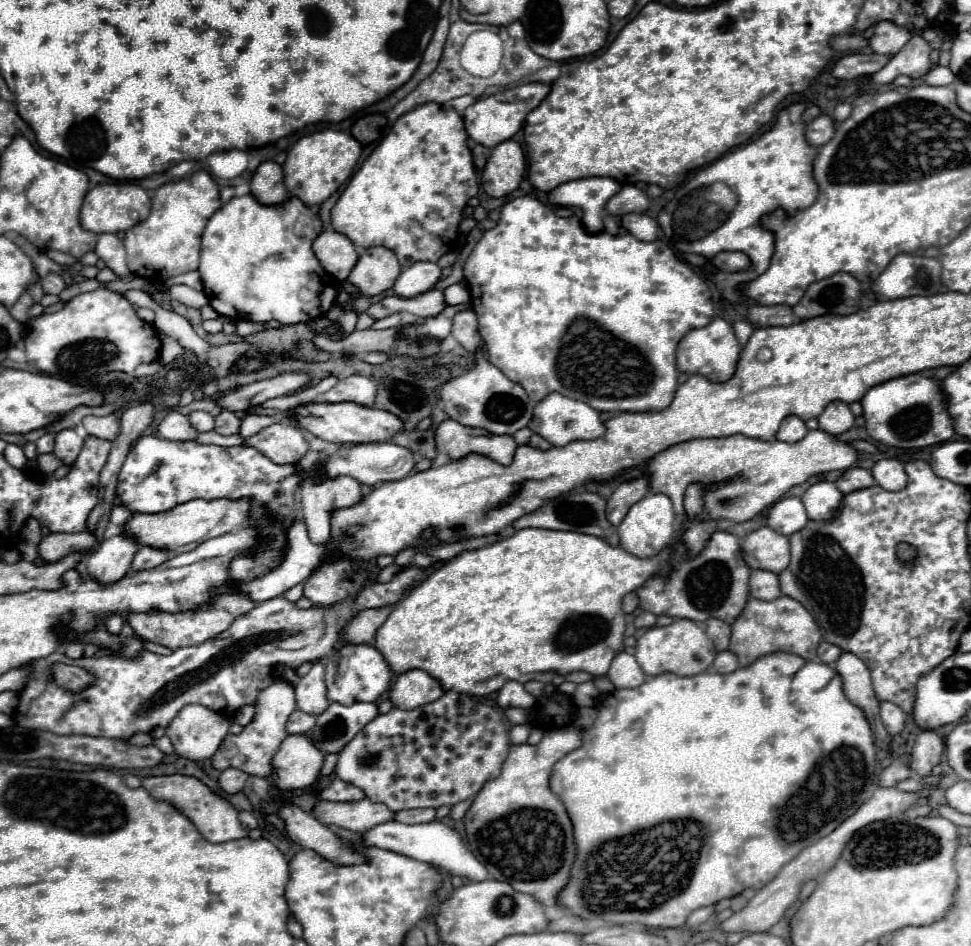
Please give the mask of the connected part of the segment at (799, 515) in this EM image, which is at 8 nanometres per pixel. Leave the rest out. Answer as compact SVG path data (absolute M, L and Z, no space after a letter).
M790 496L790 498L782 498L778 500L768 514L768 526L772 526L772 530L790 536L796 530L802 530L808 522L804 504L800 498Z

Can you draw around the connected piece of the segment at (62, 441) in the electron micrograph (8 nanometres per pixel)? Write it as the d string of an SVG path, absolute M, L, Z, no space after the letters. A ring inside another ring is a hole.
M72 428L62 430L62 432L58 432L58 436L56 436L54 454L56 454L60 460L64 460L64 464L72 464L72 462L78 458L78 454L80 454L80 450L82 450L82 444L84 444L84 438L78 436L76 430L72 430Z

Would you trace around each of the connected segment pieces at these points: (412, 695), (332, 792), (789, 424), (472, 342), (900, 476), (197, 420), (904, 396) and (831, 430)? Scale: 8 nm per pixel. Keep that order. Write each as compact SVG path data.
M408 670L398 676L390 690L390 700L396 708L414 710L416 706L434 702L444 694L440 682L424 670Z
M336 778L324 792L320 792L322 800L330 800L330 802L354 802L364 798L364 792L340 778Z
M788 416L780 424L780 430L776 434L776 440L782 440L782 442L798 442L800 438L804 438L806 432L808 432L808 428L806 428L806 424L804 424L802 418Z
M460 310L454 316L454 326L452 326L452 336L470 352L474 352L480 344L480 334L478 334L478 320L474 310Z
M884 458L884 460L876 462L872 468L872 476L878 486L882 486L884 490L890 490L890 492L902 490L908 482L908 476L904 472L904 462L894 460L894 458Z
M190 412L190 424L198 432L208 432L214 430L214 418L208 412Z
M908 374L900 376L894 380L888 380L884 384L878 384L870 388L864 398L862 398L862 408L864 408L864 418L866 418L866 430L874 440L880 440L888 446L898 446L898 448L926 448L932 444L948 442L954 436L954 422L952 416L948 414L948 404L942 386L926 378L922 374Z
M834 400L830 402L824 412L818 416L820 428L832 436L838 436L846 432L854 424L854 414L850 412L850 406L846 402Z

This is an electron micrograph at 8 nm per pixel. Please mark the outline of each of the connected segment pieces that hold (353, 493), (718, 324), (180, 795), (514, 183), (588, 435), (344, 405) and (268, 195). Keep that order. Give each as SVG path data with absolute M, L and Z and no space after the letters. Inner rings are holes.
M318 466L318 476L322 476L320 482L318 482L316 476L306 476L302 486L300 486L300 494L302 494L302 518L304 518L306 526L308 526L308 534L310 534L312 542L324 544L330 538L330 512L338 510L338 508L354 506L356 502L360 502L362 492L360 492L360 482L350 478L350 476L328 478L328 476L324 476L324 468L322 466Z
M714 318L708 326L690 330L680 340L676 362L678 362L678 368L688 374L700 372L700 374L712 374L712 378L730 378L732 370L736 370L738 356L740 356L740 344L734 336L732 324L726 322L724 318Z
M182 774L146 776L146 778L142 778L142 786L156 800L172 802L180 812L184 812L208 842L228 842L228 840L238 840L238 838L248 836L248 830L244 830L238 820L238 810L228 800L214 794L204 782L200 782L194 776L182 776ZM168 784L172 784L172 788L158 788L158 786L168 786Z
M506 140L492 150L482 172L482 188L486 194L500 198L514 192L526 170L526 158L518 142Z
M558 392L548 394L544 400L540 400L536 404L534 416L532 416L532 422L528 424L528 428L532 432L540 434L542 438L546 438L552 446L566 446L568 442L574 442L574 440L592 440L592 438L600 438L600 434L604 434L604 422L600 420L600 414L594 408L590 408L586 402L566 398Z
M340 402L340 404L306 404L296 408L296 420L302 428L310 430L314 436L336 442L336 444L364 444L364 442L386 442L396 432L404 428L404 422L394 416L392 412L368 408L352 402Z
M270 160L262 162L252 178L252 194L256 194L256 198L260 198L260 202L264 202L264 204L284 202L284 198L288 198L288 194L286 194L286 186L284 186L282 166L276 162L270 162Z

